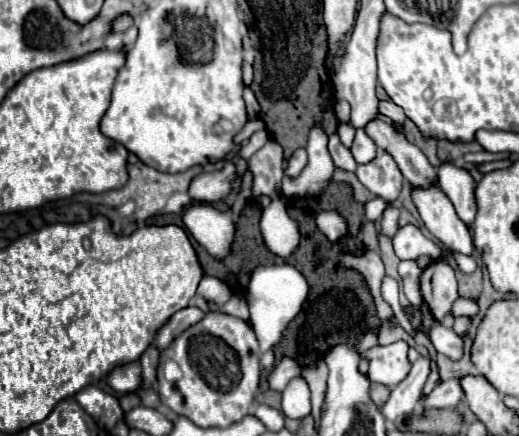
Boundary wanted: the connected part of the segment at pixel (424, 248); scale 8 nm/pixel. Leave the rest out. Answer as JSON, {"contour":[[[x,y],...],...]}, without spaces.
{"contour":[[[407,223],[395,233],[393,249],[395,249],[395,255],[401,261],[405,261],[405,259],[419,259],[421,255],[437,257],[439,247],[431,239],[427,239],[415,225]]]}

